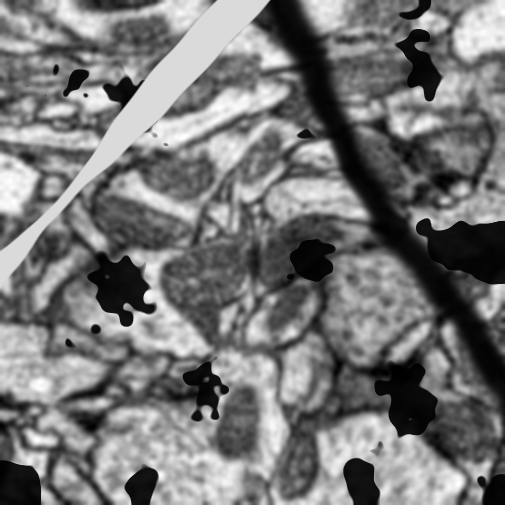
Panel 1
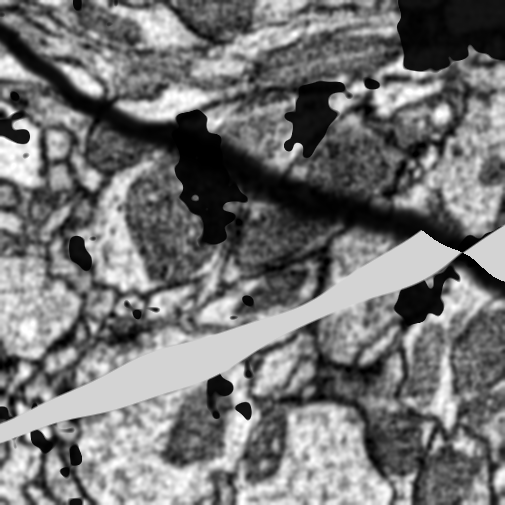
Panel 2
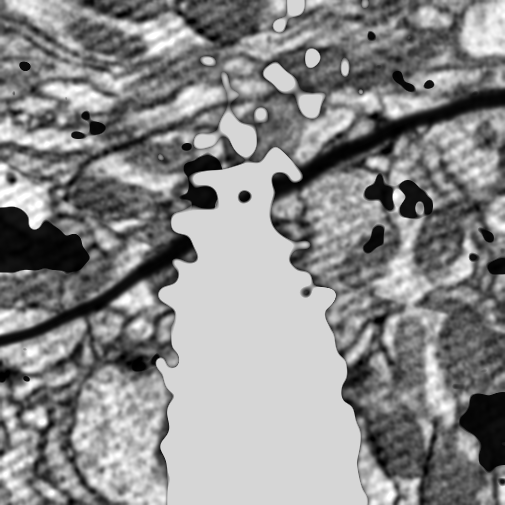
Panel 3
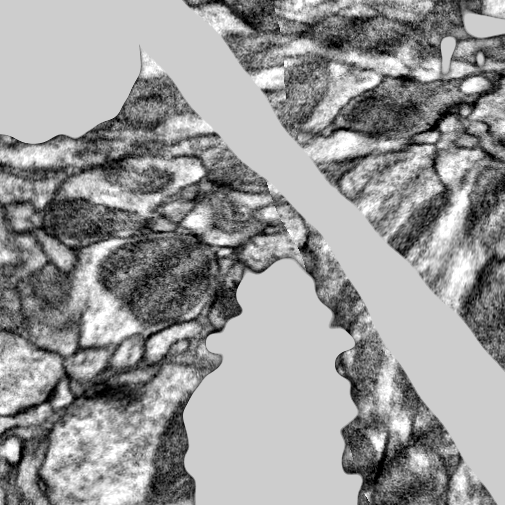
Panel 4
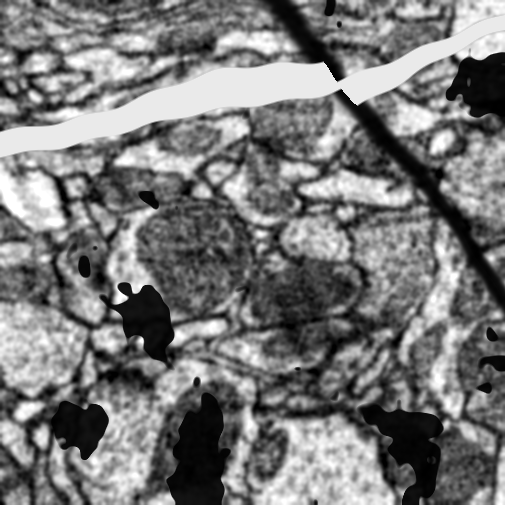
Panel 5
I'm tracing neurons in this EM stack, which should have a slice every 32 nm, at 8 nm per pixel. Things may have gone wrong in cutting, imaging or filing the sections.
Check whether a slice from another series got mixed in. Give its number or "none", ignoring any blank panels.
none

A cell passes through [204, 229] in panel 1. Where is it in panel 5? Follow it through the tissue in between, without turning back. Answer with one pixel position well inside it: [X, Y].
[199, 190]

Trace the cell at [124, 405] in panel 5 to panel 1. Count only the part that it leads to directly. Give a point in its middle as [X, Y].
[191, 463]

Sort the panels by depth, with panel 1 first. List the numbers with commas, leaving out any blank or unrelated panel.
1, 2, 3, 4, 5

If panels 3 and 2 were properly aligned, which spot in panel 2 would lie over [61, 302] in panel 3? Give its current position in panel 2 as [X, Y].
[50, 249]

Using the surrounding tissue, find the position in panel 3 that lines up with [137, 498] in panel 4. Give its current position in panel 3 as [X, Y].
[144, 470]

